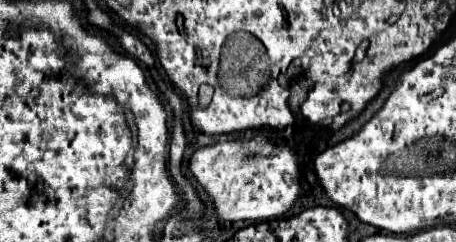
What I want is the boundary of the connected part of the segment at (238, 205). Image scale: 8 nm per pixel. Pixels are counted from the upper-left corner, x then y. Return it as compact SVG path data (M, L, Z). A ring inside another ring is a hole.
M234 137L198 149L188 163L192 177L212 199L222 221L258 221L284 215L300 195L296 155L286 145L274 145L256 137Z

